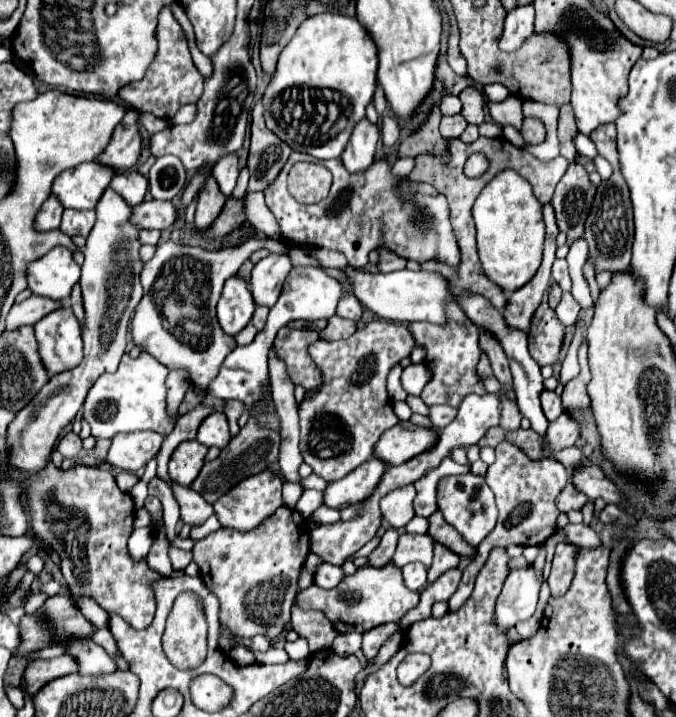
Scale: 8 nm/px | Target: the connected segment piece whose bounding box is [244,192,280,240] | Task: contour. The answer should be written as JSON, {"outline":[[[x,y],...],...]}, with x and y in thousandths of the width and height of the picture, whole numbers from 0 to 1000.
{"outline":[[[367,268],[364,271],[364,276],[361,276],[361,298],[393,329],[414,335],[414,324],[411,324],[411,315],[408,315],[408,304],[396,293],[388,268]]]}

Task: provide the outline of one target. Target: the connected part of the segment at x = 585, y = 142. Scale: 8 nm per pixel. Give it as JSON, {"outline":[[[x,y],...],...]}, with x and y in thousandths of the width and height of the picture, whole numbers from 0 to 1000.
{"outline":[[[861,187],[852,190],[852,209],[855,209],[858,218],[867,218],[867,220],[879,220],[885,215],[882,204],[873,198],[873,192],[861,190]]]}

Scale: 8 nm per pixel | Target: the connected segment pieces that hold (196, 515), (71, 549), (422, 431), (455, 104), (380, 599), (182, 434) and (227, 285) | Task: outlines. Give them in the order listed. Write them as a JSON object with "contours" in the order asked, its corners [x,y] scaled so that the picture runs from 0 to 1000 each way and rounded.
{"contours":[[[[257,672],[254,683],[257,683],[257,692],[260,692],[263,703],[266,703],[266,717],[269,717],[272,731],[296,734],[314,720],[314,706],[305,703],[302,695],[296,695],[296,689],[290,689],[284,681],[263,678]]],[[[71,644],[71,656],[65,656],[59,667],[47,667],[38,692],[47,742],[89,773],[89,795],[107,834],[133,831],[157,854],[175,854],[195,876],[219,876],[231,854],[222,809],[240,803],[225,801],[216,781],[201,784],[189,773],[186,759],[195,745],[198,700],[192,689],[175,681],[169,661],[130,650],[92,656]]],[[[589,589],[562,608],[553,625],[553,639],[562,639],[574,650],[589,650],[624,633],[645,611],[648,608],[639,600],[612,594],[609,589]]],[[[660,128],[654,134],[654,142],[651,142],[651,156],[654,156],[654,162],[672,162],[672,159],[678,159],[680,156],[680,139],[678,139],[678,134]]],[[[574,787],[568,792],[550,792],[538,789],[530,792],[527,801],[512,803],[497,820],[479,823],[462,815],[456,823],[441,828],[441,842],[447,851],[476,851],[482,862],[506,881],[544,881],[562,870],[571,868],[589,868],[592,859],[601,856],[601,851],[612,848],[618,842],[618,826],[609,826],[598,817],[592,792],[583,787]]],[[[290,566],[287,572],[281,572],[278,577],[266,580],[260,586],[260,594],[257,600],[246,608],[234,636],[231,636],[231,644],[234,644],[234,653],[231,653],[231,664],[237,669],[243,669],[249,678],[254,675],[251,664],[249,664],[249,642],[254,636],[254,630],[263,625],[266,616],[275,616],[275,614],[287,614],[290,611],[290,600],[299,589],[299,583],[305,583],[308,577],[314,575],[314,569],[305,569],[305,566]]],[[[340,385],[334,393],[331,393],[331,402],[328,402],[328,413],[322,418],[322,449],[328,455],[328,460],[340,469],[349,469],[373,444],[376,438],[376,430],[379,424],[373,421],[373,410],[367,404],[367,396],[355,388],[355,385]]]]}

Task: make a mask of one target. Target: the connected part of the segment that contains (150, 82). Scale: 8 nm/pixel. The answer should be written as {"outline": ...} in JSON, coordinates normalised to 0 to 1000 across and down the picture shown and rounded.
{"outline":[[[243,11],[237,25],[234,25],[231,56],[234,56],[234,70],[231,70],[231,78],[228,78],[225,89],[219,92],[213,109],[204,114],[186,117],[175,128],[175,134],[183,145],[198,151],[201,156],[222,156],[240,167],[254,167],[266,148],[287,145],[290,137],[296,137],[302,109],[284,86],[278,59],[275,59],[275,47],[266,39],[266,33],[257,28],[251,11]]]}

